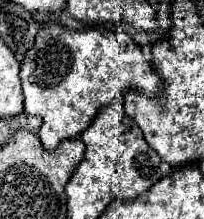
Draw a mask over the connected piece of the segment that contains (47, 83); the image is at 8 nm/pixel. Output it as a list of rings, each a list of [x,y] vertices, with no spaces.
[[[55,18],[43,20],[39,24],[35,44],[25,52],[21,64],[21,82],[25,96],[25,114],[39,114],[43,118],[39,138],[45,148],[55,148],[55,144],[59,144],[61,140],[79,136],[93,122],[99,108],[109,104],[123,90],[139,90],[147,96],[153,96],[161,90],[161,76],[153,70],[153,64],[145,56],[141,46],[125,30],[107,30],[103,26],[95,26],[79,32],[61,26]]]

